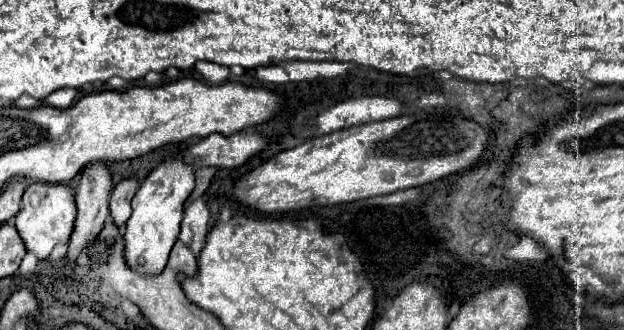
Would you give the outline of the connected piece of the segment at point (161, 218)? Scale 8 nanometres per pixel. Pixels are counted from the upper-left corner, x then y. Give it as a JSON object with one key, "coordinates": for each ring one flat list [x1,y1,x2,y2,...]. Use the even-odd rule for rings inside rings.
{"coordinates":[[179,154,171,156,167,162,159,162,147,174,147,178,143,180,143,184,139,186,139,190,133,198,133,214,125,226,125,258,127,258,131,268,135,268,137,272,143,272,143,274,157,274,165,268,169,252,171,252,171,248,179,236,179,224,183,218,185,200,189,198,193,188,195,188,195,168,191,168,191,164,183,162,183,158]]}

